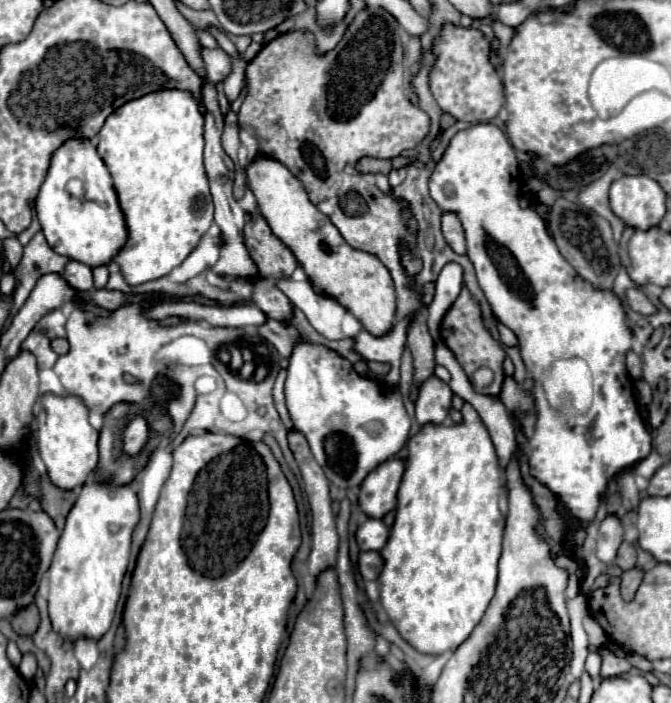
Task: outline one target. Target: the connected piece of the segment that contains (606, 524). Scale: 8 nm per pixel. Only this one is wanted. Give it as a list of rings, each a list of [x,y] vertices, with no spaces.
[[[606,516],[598,530],[598,542],[596,542],[596,556],[602,562],[612,562],[616,558],[618,546],[624,540],[624,528],[618,520],[618,516]]]

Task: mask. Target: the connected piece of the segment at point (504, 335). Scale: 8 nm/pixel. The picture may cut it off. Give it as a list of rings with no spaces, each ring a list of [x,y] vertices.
[[[494,316],[492,320],[496,320],[496,328],[498,328],[498,332],[500,332],[500,340],[502,340],[506,346],[516,346],[516,344],[518,344],[516,334],[514,334],[510,328],[506,328],[506,326],[496,318],[496,316]]]

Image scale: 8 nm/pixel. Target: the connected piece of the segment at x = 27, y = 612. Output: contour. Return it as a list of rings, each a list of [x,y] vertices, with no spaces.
[[[32,604],[32,606],[24,608],[20,614],[16,614],[10,624],[12,624],[14,632],[20,636],[34,636],[40,626],[40,614],[38,614],[36,604]]]

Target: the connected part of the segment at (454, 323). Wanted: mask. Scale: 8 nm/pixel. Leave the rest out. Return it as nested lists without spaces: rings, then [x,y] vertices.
[[[464,286],[460,296],[456,298],[456,302],[450,306],[450,310],[446,312],[442,324],[440,324],[440,336],[444,340],[444,344],[454,352],[456,360],[460,362],[460,366],[464,368],[464,372],[468,376],[472,376],[472,372],[480,366],[488,366],[494,372],[494,382],[480,390],[486,396],[498,396],[502,382],[504,382],[504,372],[502,372],[502,362],[504,362],[504,350],[498,346],[498,342],[490,336],[490,332],[484,328],[482,324],[482,316],[480,316],[480,306],[478,302],[472,298],[472,294],[468,292],[468,288]]]

